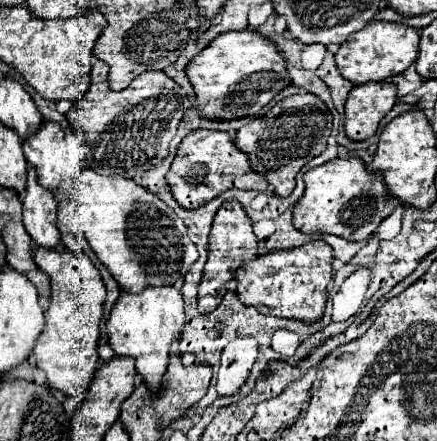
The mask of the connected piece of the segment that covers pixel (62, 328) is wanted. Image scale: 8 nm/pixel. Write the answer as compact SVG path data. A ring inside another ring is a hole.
M37 249L35 251L37 267L51 279L51 305L45 311L45 331L37 341L33 351L37 367L45 371L47 383L61 391L63 395L83 397L91 379L95 377L99 355L99 325L105 305L105 285L99 271L85 255L75 255L69 249Z

